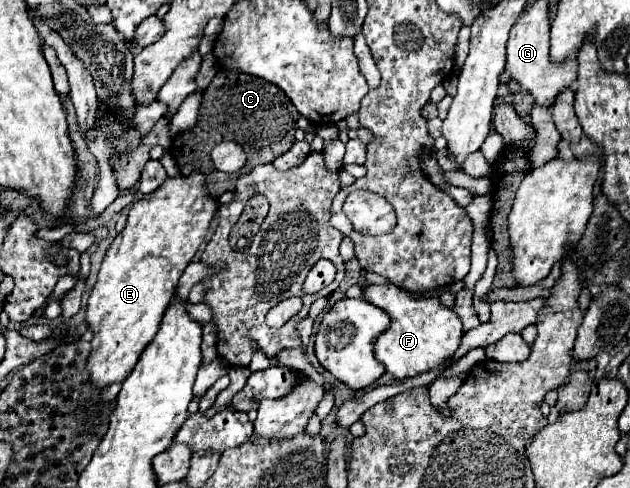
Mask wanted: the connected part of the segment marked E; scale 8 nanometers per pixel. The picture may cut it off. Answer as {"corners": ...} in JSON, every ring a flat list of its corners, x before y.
{"corners":[[197,172,191,176,167,178,165,184,157,188,153,194,147,194,131,204,127,224,107,248,105,258,101,262,101,270,97,274,97,282,91,288,91,294,87,300,85,322,87,322,87,328,93,332,93,340,91,340,91,352,85,368,91,374,89,382,99,392,107,390,115,382,123,382,127,378,127,372,131,372,131,368,135,366,139,352,143,352,143,348,159,332,161,318,167,310,169,300,175,294,177,282,183,270,187,268,187,264,193,260,197,248,201,246,215,210,217,210,217,200,209,196,205,188,205,178,203,174,197,174]]}

